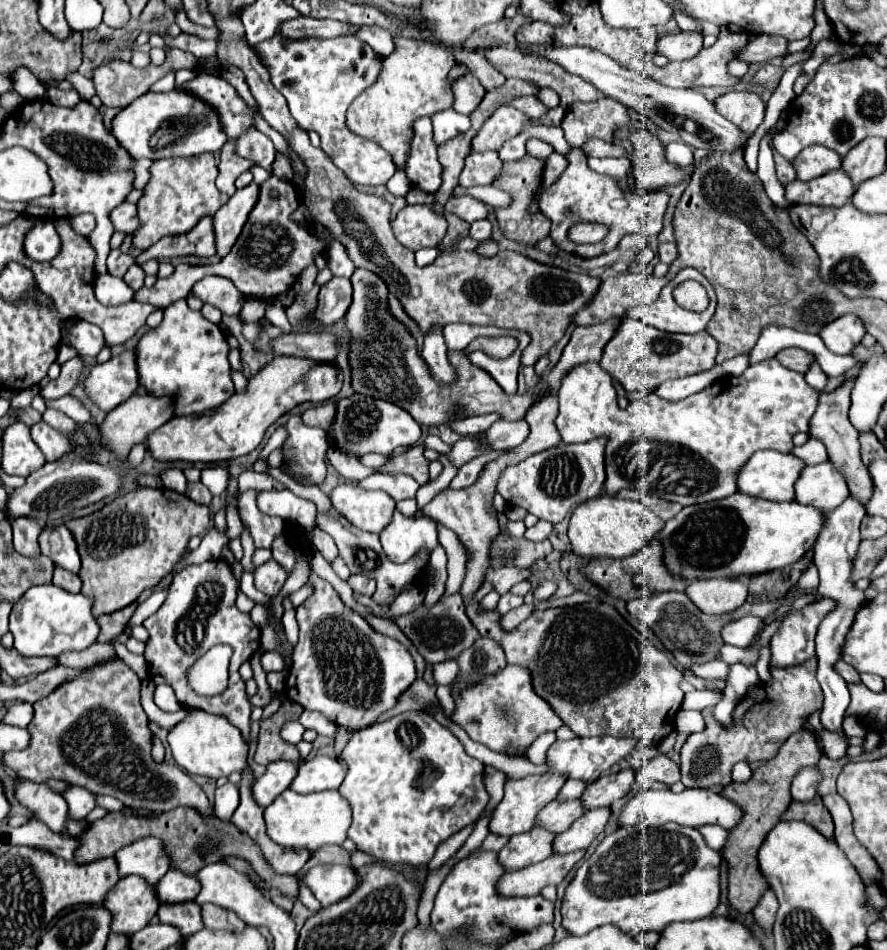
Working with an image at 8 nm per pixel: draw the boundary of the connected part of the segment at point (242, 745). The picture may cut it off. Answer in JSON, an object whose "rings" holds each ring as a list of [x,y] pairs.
{"rings":[[[192,710],[188,718],[184,718],[170,730],[168,744],[176,764],[196,776],[216,780],[220,776],[228,778],[232,772],[242,774],[248,768],[248,742],[242,738],[242,732],[236,726],[232,726],[224,716]]]}

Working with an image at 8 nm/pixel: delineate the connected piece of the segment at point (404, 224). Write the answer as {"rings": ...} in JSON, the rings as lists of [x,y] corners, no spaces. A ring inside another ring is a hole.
{"rings":[[[406,206],[392,220],[392,230],[396,240],[410,248],[436,248],[446,236],[446,218],[434,214],[428,206]]]}

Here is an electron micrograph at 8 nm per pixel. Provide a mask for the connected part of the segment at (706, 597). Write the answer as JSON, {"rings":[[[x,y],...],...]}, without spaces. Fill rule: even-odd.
{"rings":[[[696,580],[686,586],[686,596],[706,614],[728,614],[746,602],[746,580]]]}

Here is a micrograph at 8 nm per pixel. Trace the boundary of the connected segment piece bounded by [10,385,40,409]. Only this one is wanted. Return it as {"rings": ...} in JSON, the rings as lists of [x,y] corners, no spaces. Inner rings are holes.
{"rings":[[[38,385],[33,386],[32,388],[28,388],[26,390],[22,390],[21,392],[16,393],[11,398],[11,407],[12,408],[25,408],[27,406],[30,406],[33,398],[36,394],[38,394],[40,391],[40,388]]]}

